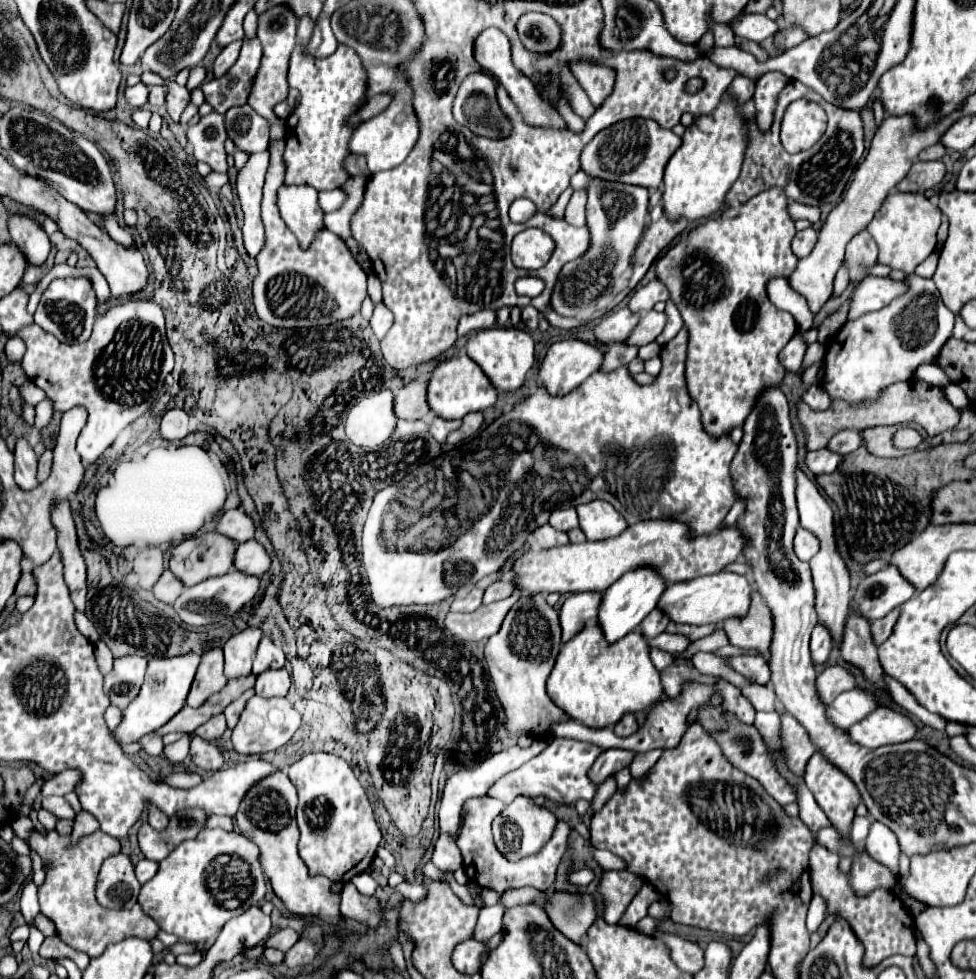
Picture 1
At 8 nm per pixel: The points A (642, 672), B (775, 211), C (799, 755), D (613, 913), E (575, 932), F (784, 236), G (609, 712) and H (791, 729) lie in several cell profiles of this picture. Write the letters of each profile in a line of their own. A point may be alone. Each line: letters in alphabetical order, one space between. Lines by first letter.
A G
B F
C H
D
E

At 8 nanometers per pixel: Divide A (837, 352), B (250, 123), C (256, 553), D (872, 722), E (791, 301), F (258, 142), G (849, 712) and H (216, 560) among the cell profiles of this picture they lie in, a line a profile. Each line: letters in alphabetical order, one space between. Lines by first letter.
A
B F
C
D
E
G
H

